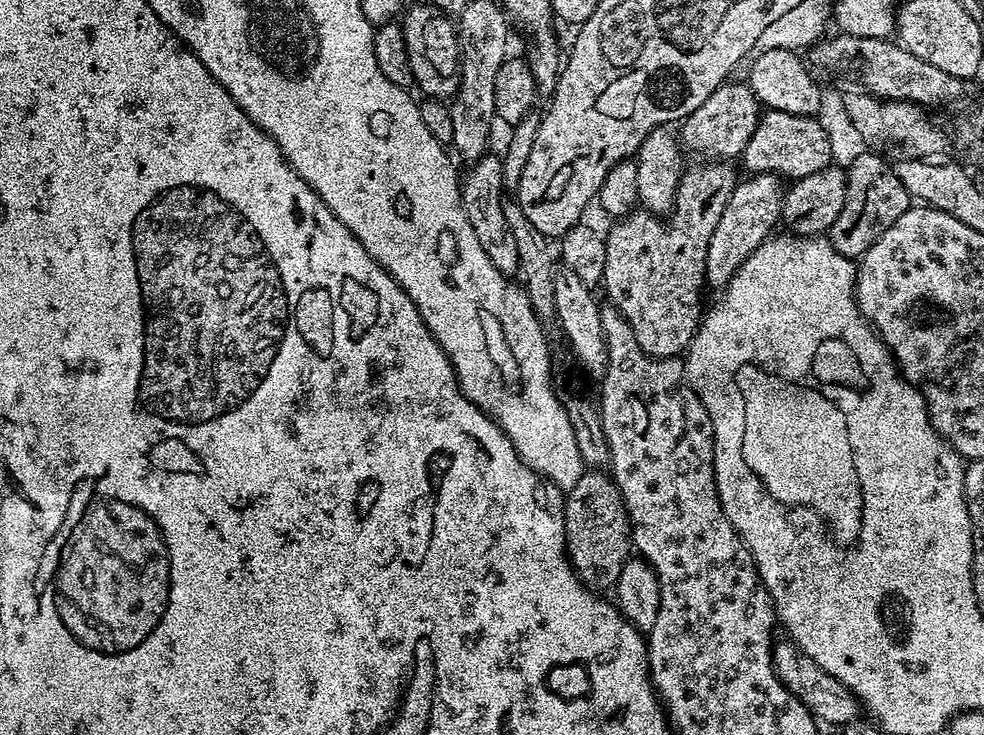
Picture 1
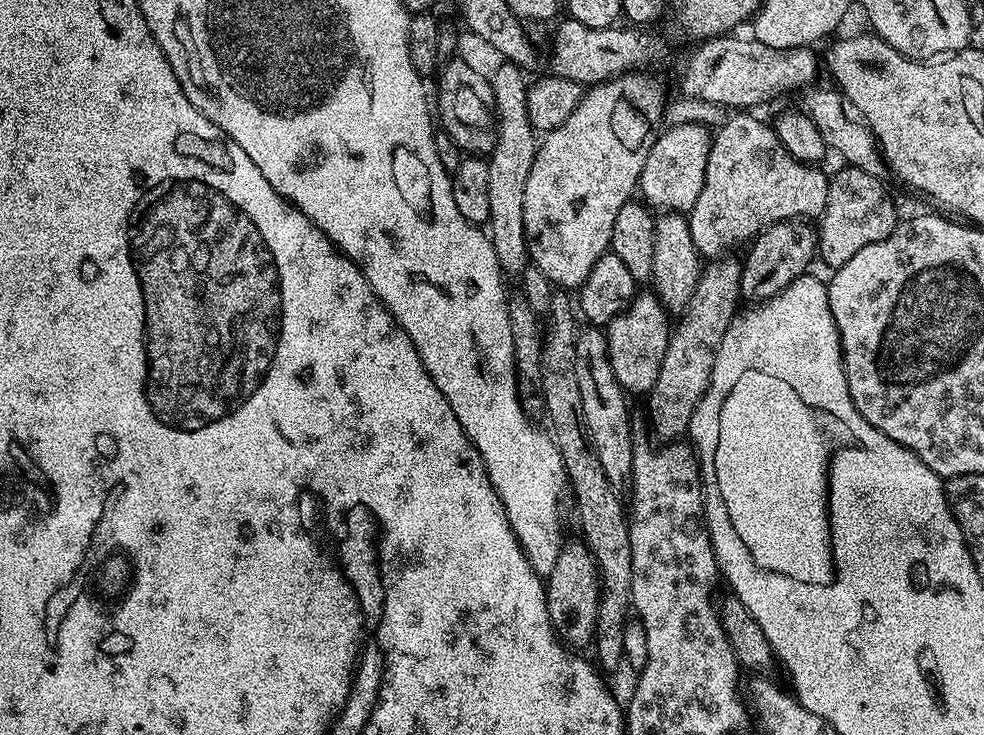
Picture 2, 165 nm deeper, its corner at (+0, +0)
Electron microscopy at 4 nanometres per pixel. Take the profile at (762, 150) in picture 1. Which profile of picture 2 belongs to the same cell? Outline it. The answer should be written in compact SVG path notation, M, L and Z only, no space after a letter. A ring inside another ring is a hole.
M744 110L729 115L724 123L715 129L712 136L702 194L698 194L698 202L694 202L691 212L687 213L690 238L700 251L701 257L723 257L727 248L732 248L735 244L747 245L770 226L783 220L804 220L812 218L808 216L819 218L824 215L829 173L824 173L823 167L804 164L790 155L786 146L782 146L775 127L769 121L767 124L766 121L752 115L756 114L749 114Z

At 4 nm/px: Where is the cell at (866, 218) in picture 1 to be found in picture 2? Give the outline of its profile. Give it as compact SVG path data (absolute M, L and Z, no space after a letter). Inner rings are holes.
M841 167L841 172L832 172L828 182L824 215L818 220L818 260L828 270L841 268L862 246L870 242L882 242L897 226L896 204L888 193L881 177L861 168Z

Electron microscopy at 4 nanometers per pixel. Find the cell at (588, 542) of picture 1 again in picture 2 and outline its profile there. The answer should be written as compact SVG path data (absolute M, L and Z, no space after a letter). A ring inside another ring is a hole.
M584 542L578 544L565 543L558 554L558 562L554 562L554 570L546 578L546 591L548 593L548 613L550 622L554 626L557 636L569 649L584 650L593 643L596 623L598 622L598 610L600 609L600 572L596 569L596 560L592 556L591 549Z

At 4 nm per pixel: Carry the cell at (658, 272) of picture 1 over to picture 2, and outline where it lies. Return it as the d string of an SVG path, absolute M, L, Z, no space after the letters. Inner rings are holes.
M641 291L632 299L623 316L615 316L606 326L608 337L608 357L610 366L614 368L614 378L618 378L625 393L651 392L654 382L658 382L658 374L662 366L662 358L666 354L670 324L670 313L651 291Z

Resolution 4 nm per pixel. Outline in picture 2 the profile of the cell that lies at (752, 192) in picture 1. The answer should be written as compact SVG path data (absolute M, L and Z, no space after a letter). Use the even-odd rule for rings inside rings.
M720 258L703 269L698 286L694 286L694 294L688 307L679 317L680 325L668 337L666 354L662 358L662 366L658 374L658 382L654 382L651 392L647 393L648 412L652 415L652 428L661 436L661 441L676 442L680 436L692 427L692 415L702 402L708 389L708 383L714 370L714 358L722 346L722 338L732 321L738 315L742 304L740 294L741 261Z

